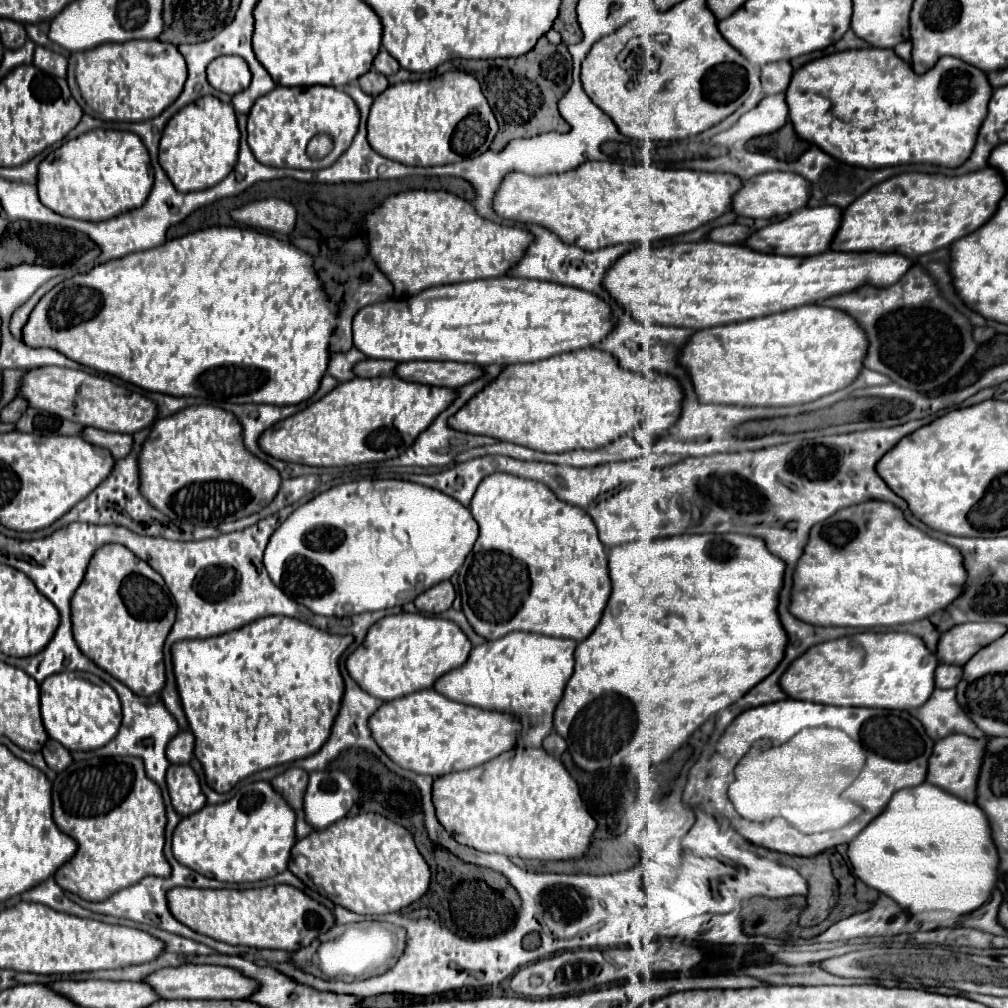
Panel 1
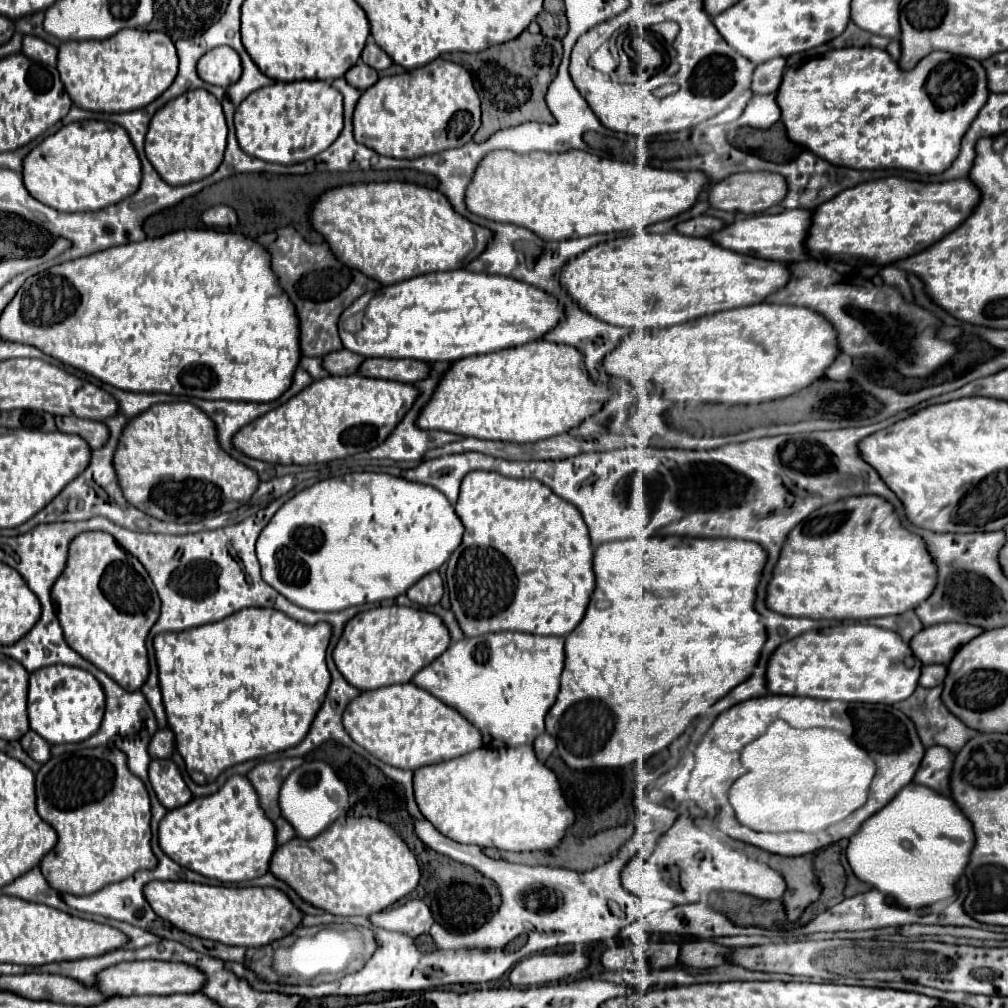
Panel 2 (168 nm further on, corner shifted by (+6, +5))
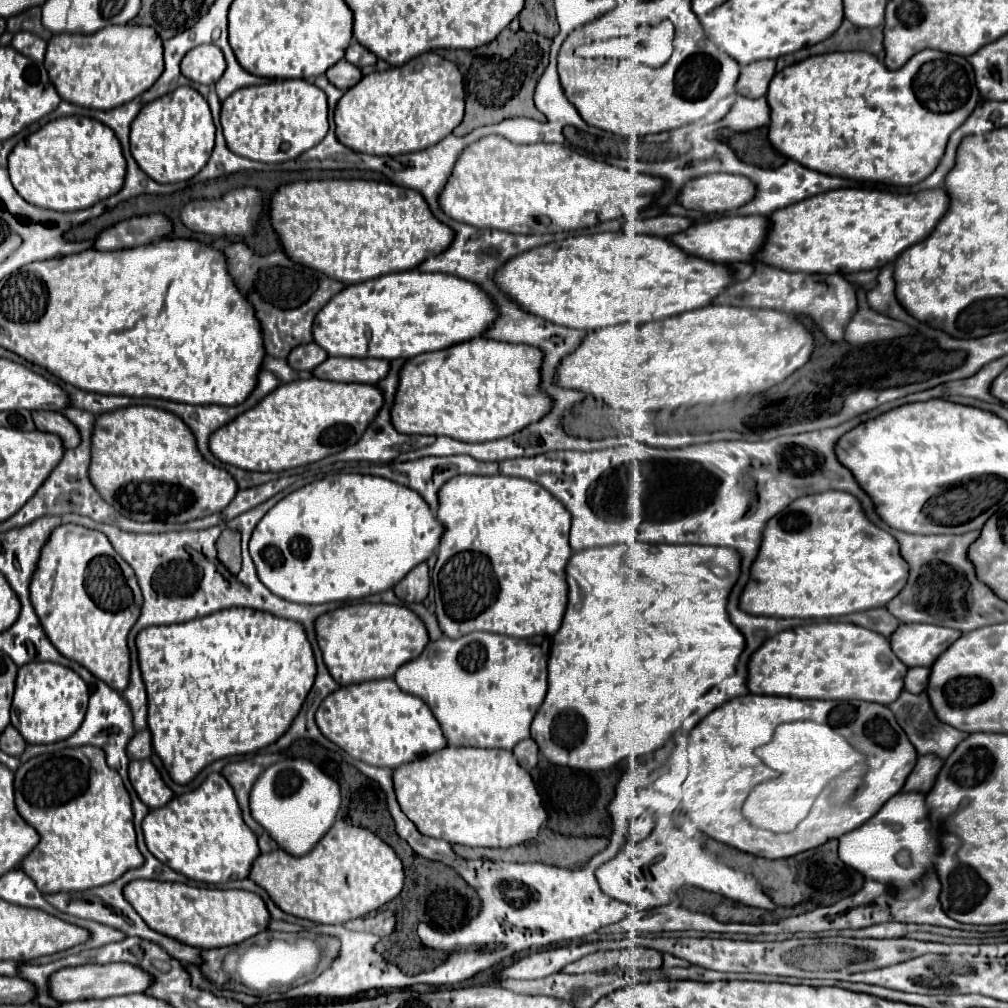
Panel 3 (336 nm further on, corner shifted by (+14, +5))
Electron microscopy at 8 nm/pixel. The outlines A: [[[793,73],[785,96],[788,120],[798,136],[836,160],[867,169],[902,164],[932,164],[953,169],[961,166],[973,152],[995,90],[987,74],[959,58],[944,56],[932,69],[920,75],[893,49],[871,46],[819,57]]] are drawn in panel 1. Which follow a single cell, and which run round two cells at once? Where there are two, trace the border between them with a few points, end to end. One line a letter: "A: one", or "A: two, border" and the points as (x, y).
A: one

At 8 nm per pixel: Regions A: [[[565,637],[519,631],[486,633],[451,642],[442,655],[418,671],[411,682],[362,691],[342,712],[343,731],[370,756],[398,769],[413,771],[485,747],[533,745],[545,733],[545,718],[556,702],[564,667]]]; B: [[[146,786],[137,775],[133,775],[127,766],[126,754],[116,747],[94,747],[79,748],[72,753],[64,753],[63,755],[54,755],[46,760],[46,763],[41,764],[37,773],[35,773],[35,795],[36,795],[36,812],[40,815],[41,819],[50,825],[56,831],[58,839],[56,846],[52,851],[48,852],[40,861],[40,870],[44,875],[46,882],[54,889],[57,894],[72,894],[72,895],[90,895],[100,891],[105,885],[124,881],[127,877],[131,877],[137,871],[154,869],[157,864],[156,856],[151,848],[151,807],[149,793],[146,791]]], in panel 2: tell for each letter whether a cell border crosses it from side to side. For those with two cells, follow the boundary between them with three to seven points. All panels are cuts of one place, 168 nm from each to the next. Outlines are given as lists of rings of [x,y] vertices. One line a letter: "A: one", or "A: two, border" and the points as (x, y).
A: two, border (411, 682), (427, 690), (461, 714), (478, 731), (483, 745)
B: one

